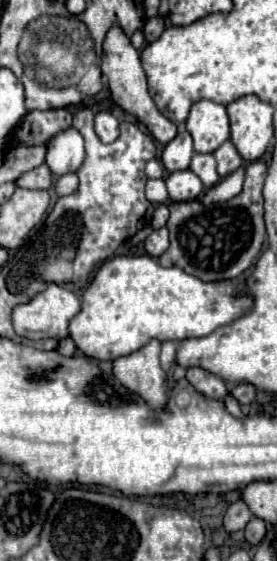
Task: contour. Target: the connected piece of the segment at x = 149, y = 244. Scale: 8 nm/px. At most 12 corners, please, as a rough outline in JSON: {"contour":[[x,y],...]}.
{"contour":[[168,228],[146,238],[146,252],[154,258],[168,248]]}

